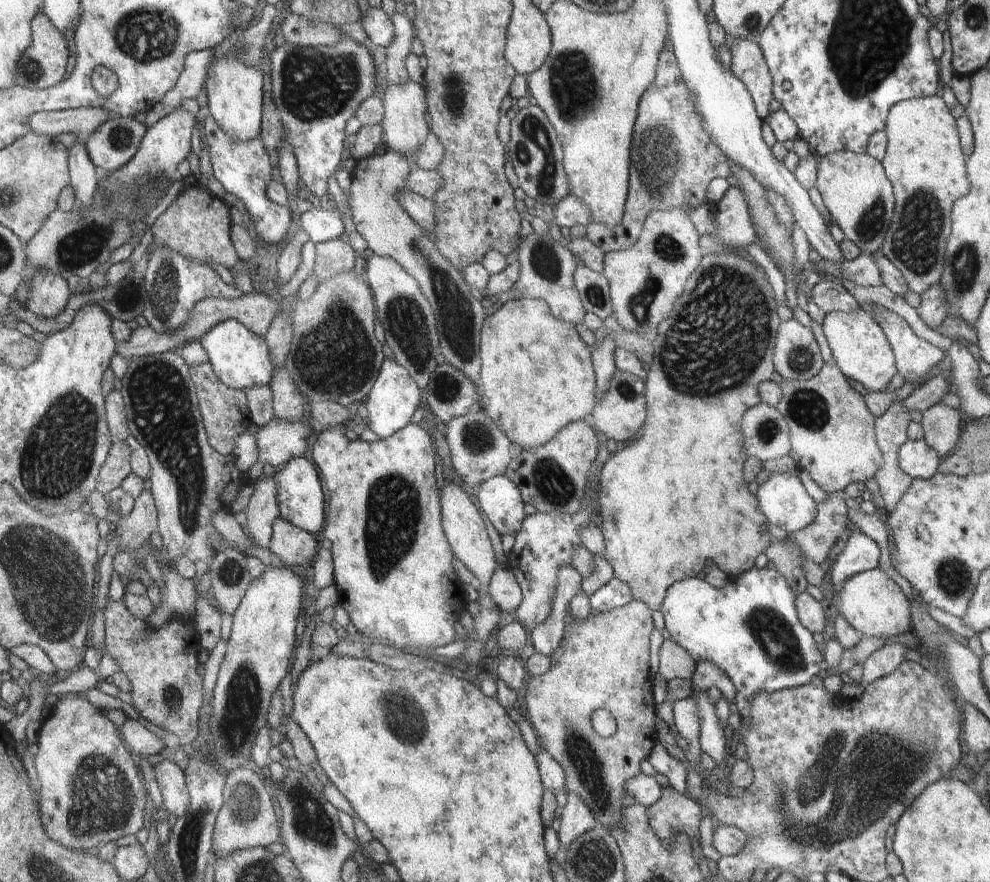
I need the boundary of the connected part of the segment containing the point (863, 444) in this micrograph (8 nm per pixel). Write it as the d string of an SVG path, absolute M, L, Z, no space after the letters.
M825 365L819 374L804 381L786 381L779 376L772 380L781 389L782 397L775 410L788 426L791 445L789 456L794 459L796 468L803 469L826 493L844 493L851 483L864 483L876 475L883 464L883 457L877 446L875 418L869 412L863 396L851 388L836 366Z

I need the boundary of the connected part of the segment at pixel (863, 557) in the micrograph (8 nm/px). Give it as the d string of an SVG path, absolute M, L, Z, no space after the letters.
M862 532L848 533L846 546L832 568L832 585L835 597L841 585L852 576L876 569L880 550L876 542Z

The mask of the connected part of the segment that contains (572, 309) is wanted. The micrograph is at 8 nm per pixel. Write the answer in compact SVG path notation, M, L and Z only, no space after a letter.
M533 231L525 237L517 252L519 261L519 278L510 290L517 299L541 299L546 302L551 314L559 320L576 326L582 323L586 312L582 307L575 288L573 275L577 270L575 255L570 252L566 242L556 242L548 232L543 236Z

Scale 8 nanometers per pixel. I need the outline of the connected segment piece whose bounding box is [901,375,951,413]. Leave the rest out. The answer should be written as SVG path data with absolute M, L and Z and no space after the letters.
M942 375L934 376L916 387L908 398L901 401L901 404L906 411L918 410L923 413L940 402L950 390L950 385L951 383L948 384Z

